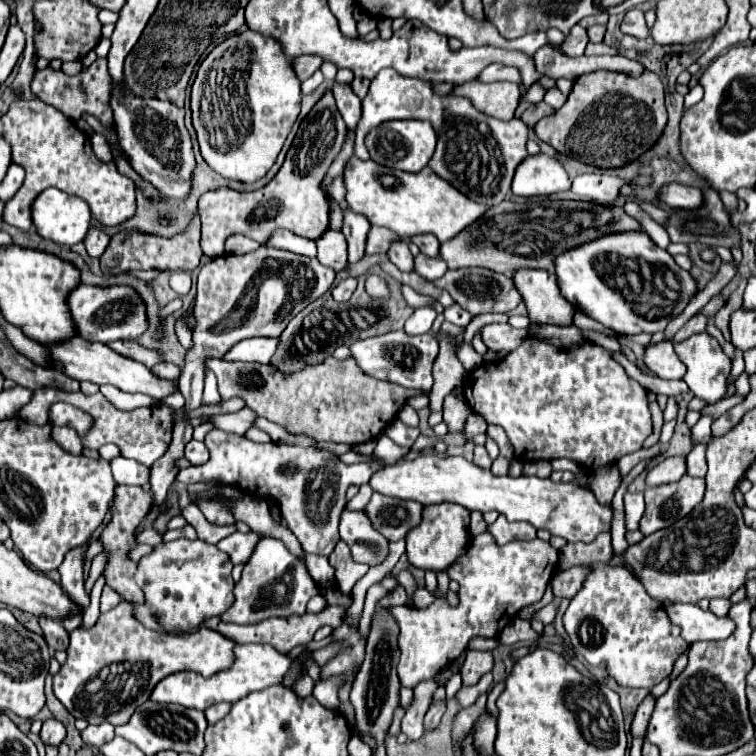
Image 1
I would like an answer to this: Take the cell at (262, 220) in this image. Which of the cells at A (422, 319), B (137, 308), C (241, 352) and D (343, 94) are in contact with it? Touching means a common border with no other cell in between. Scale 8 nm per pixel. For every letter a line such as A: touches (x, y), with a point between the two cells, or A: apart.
A: apart
B: apart
C: apart
D: touches (337, 108)

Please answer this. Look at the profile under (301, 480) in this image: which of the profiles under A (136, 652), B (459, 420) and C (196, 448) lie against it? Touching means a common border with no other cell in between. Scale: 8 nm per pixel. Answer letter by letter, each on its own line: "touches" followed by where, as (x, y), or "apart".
A: apart
B: apart
C: touches (208, 457)

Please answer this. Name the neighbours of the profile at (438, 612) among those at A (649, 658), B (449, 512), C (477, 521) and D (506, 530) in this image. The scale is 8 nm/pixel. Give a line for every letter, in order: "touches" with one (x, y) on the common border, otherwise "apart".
A: touches (558, 559)
B: touches (460, 557)
C: touches (480, 533)
D: touches (507, 542)

